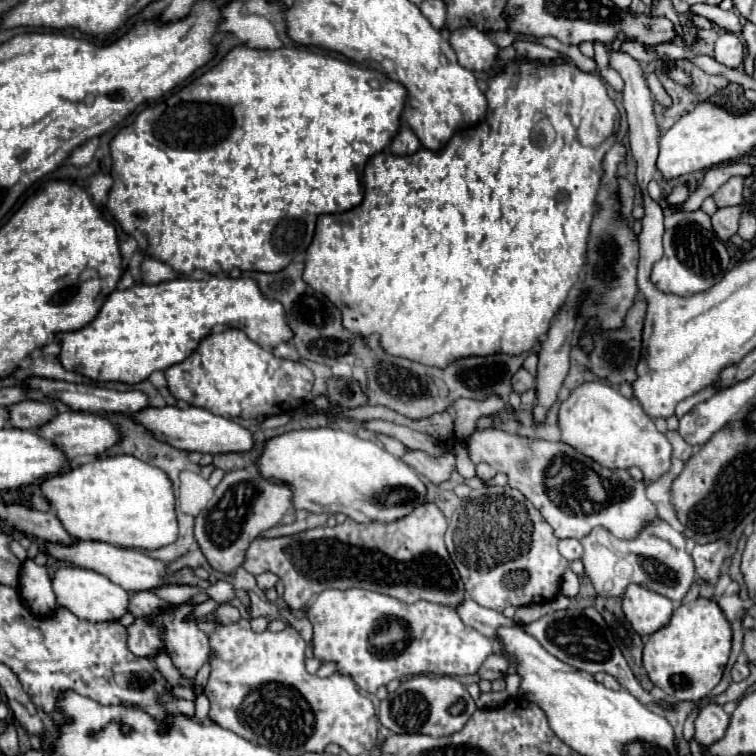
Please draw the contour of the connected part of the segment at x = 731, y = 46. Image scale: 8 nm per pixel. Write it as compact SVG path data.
M719 30L719 38L715 42L715 58L717 62L729 68L739 68L745 58L745 48L743 48L741 38L733 32Z

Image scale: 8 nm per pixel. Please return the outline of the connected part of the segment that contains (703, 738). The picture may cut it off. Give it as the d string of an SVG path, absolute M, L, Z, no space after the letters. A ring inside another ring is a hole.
M707 702L699 706L699 714L695 718L695 740L707 748L715 740L723 738L729 724L729 714L723 710L723 706L715 702Z

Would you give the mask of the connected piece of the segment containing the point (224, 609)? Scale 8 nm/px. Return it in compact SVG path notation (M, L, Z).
M221 604L215 614L217 614L217 620L223 620L223 624L233 624L233 622L237 622L241 618L239 610L229 606L229 604Z

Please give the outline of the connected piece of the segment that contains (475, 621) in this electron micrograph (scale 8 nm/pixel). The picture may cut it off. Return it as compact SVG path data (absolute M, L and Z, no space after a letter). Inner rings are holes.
M465 598L463 602L459 602L455 606L455 612L463 620L463 624L475 628L483 636L489 636L491 640L497 640L497 628L499 626L511 626L511 624L515 624L511 618L503 616L501 612L483 608L475 600L471 600L471 598Z

